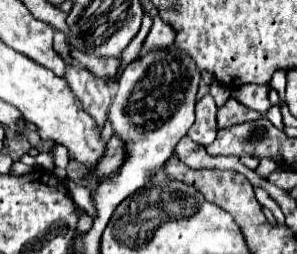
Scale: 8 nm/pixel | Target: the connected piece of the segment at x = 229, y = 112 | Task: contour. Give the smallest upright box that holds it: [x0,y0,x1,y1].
[217,98,261,128]

